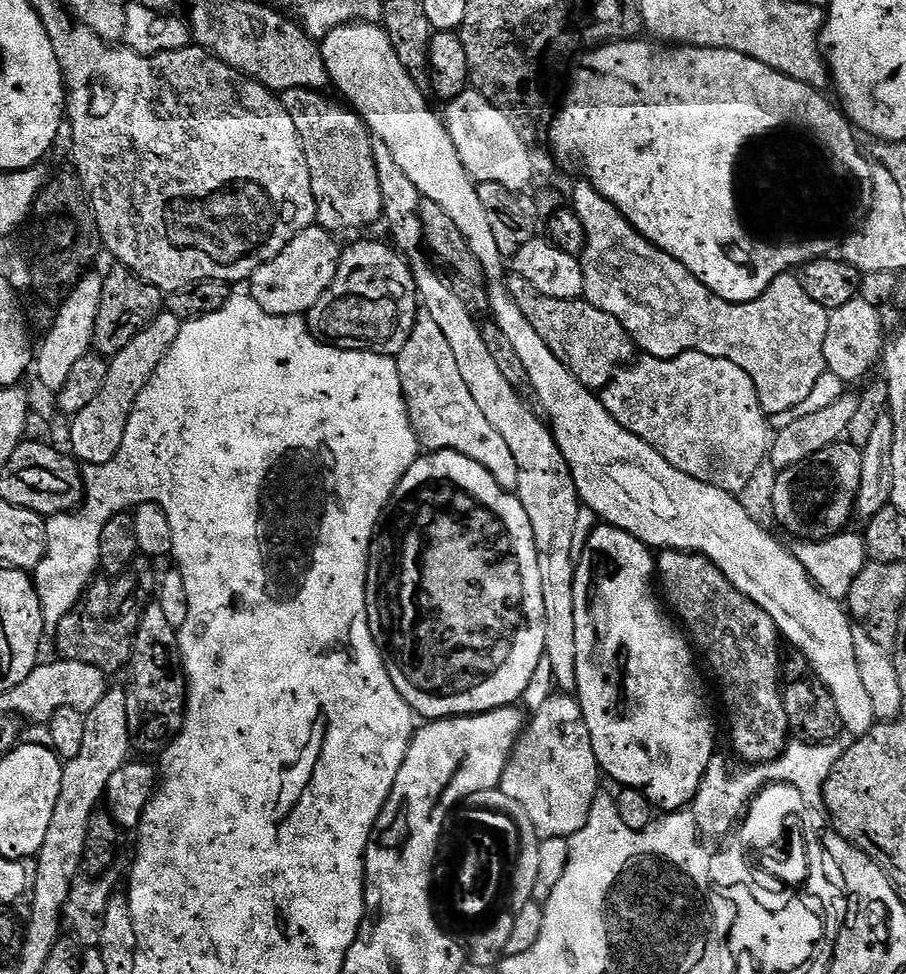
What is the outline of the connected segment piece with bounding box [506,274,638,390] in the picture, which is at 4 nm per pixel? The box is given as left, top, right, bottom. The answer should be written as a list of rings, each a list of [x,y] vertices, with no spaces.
[[[515,274],[509,275],[506,283],[508,293],[514,298],[514,302],[518,302],[518,310],[526,314],[527,321],[530,326],[534,326],[534,330],[538,330],[542,342],[550,346],[554,358],[558,358],[558,362],[562,362],[562,366],[566,366],[566,370],[570,370],[570,374],[574,374],[574,378],[582,382],[582,386],[603,390],[616,377],[617,372],[631,364],[637,355],[638,349],[622,322],[606,314],[606,310],[598,310],[598,306],[583,298],[550,298],[534,290],[534,286],[526,282],[526,278]]]

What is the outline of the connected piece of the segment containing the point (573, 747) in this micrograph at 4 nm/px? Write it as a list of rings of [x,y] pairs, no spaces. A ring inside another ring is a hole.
[[[554,694],[542,710],[531,713],[512,748],[498,787],[522,805],[530,822],[534,822],[534,830],[549,840],[570,838],[586,826],[590,806],[601,791],[600,780],[600,764],[594,758],[590,730],[586,730],[579,699],[572,694]]]

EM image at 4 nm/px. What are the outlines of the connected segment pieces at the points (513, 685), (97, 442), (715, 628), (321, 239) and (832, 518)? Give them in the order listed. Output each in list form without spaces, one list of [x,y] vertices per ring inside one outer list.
[[[428,452],[427,454],[417,456],[414,466],[410,466],[410,470],[406,470],[402,482],[398,482],[388,507],[384,510],[380,527],[376,529],[376,534],[372,537],[370,554],[368,555],[366,614],[370,622],[370,634],[374,634],[374,642],[386,662],[386,670],[390,674],[390,682],[394,682],[398,694],[402,694],[402,698],[406,698],[406,702],[417,717],[423,718],[425,716],[423,719],[431,722],[434,720],[447,720],[453,716],[476,716],[480,712],[493,712],[496,708],[506,708],[523,701],[526,686],[530,686],[530,678],[534,678],[534,670],[538,670],[538,662],[545,660],[546,606],[542,606],[542,577],[538,574],[538,550],[534,546],[534,530],[530,526],[530,518],[526,518],[526,510],[522,506],[519,496],[507,492],[502,486],[498,486],[498,482],[494,482],[494,478],[490,474],[490,470],[486,470],[486,466],[474,462],[474,458],[466,458],[466,454],[458,454],[457,452]]]
[[[161,310],[132,342],[127,343],[121,353],[108,360],[108,373],[101,392],[90,401],[90,406],[83,408],[70,420],[70,452],[81,465],[105,464],[114,458],[114,454],[118,454],[122,438],[126,435],[126,422],[130,422],[130,414],[134,410],[134,402],[138,402],[138,394],[142,394],[146,382],[150,382],[154,370],[158,370],[158,362],[162,362],[170,346],[174,346],[174,338],[178,338],[181,323],[174,314]]]
[[[661,551],[656,570],[659,583],[664,583],[662,596],[666,604],[668,599],[667,607],[676,611],[675,619],[720,683],[733,750],[748,766],[777,760],[790,743],[790,733],[780,680],[782,637],[774,618],[737,590],[714,562],[695,552]]]
[[[313,226],[302,230],[282,254],[270,258],[258,270],[254,270],[250,281],[250,295],[266,314],[275,316],[304,316],[326,294],[330,282],[340,269],[341,245],[336,245],[337,237],[326,229]]]
[[[850,443],[831,444],[826,450],[818,450],[814,458],[806,458],[806,462],[798,462],[798,466],[779,473],[772,488],[772,512],[777,522],[800,542],[829,540],[845,531],[860,483],[866,480],[866,463],[860,456],[861,449]]]

